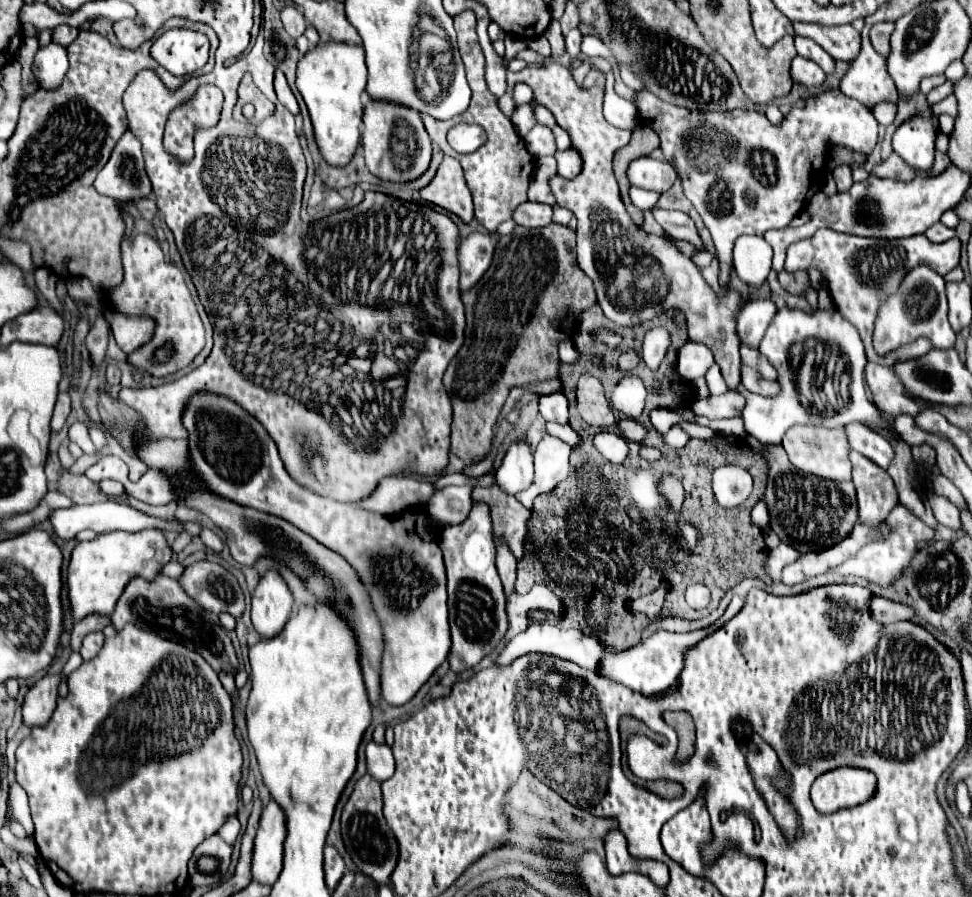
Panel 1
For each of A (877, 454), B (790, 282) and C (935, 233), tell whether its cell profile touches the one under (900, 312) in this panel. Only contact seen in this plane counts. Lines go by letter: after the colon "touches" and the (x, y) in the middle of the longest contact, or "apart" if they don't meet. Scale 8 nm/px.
A: apart
B: apart
C: apart

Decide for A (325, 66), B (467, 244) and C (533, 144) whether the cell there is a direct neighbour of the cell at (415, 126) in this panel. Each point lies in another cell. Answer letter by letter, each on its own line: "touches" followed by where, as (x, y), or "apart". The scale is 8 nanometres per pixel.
A: touches (361, 120)
B: apart
C: apart

